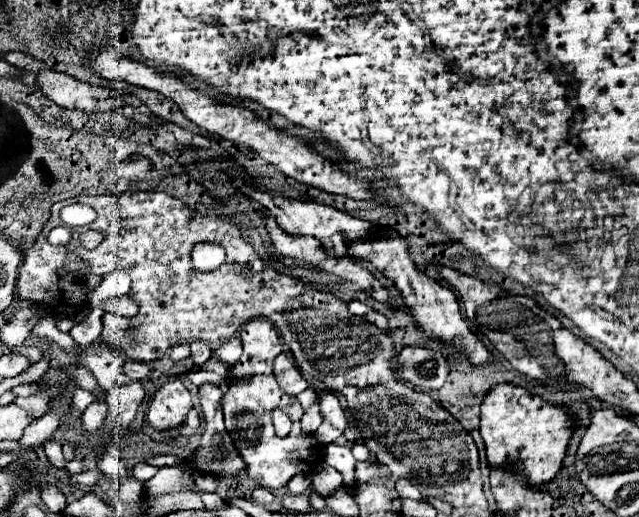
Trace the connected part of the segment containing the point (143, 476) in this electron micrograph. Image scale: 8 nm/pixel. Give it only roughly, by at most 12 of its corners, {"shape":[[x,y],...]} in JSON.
{"shape":[[137,463],[131,469],[139,481],[147,481],[157,473],[157,467]]}

